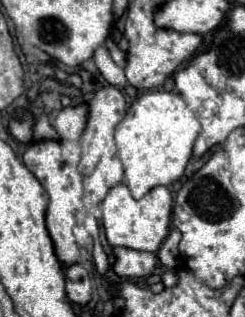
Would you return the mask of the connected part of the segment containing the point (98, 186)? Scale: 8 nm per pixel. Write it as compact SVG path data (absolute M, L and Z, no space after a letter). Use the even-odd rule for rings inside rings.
M105 86L97 90L93 100L89 102L89 120L81 136L81 160L79 160L79 172L83 176L83 204L87 210L99 206L105 194L123 180L123 166L121 166L121 160L117 158L113 132L115 132L115 126L125 116L125 108L127 108L125 98L115 86Z

